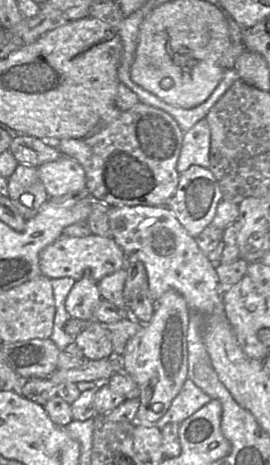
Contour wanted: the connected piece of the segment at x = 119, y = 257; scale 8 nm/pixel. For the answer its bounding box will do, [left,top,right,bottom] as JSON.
[39,233,126,282]

